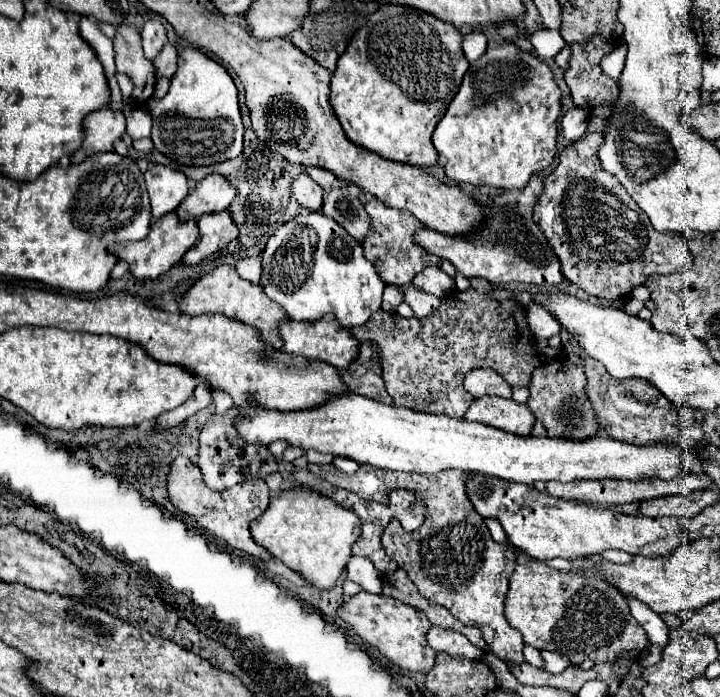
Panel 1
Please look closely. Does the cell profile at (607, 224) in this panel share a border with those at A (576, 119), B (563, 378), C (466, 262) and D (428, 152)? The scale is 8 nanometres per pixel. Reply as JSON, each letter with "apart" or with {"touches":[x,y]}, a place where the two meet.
{"A":{"touches":[579,138]},"B":"apart","C":{"touches":[544,233]},"D":"apart"}

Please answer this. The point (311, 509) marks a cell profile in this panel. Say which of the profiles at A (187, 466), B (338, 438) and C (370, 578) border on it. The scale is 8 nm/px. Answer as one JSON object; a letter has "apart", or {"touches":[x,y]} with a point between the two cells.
{"A":{"touches":[252,535]},"B":"apart","C":{"touches":[346,563]}}

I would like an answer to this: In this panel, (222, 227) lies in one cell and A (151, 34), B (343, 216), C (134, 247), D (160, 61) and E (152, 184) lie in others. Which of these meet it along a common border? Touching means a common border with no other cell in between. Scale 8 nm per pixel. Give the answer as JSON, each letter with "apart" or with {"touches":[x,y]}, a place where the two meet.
{"A":"apart","B":"apart","C":{"touches":[194,243]},"D":"apart","E":"apart"}

